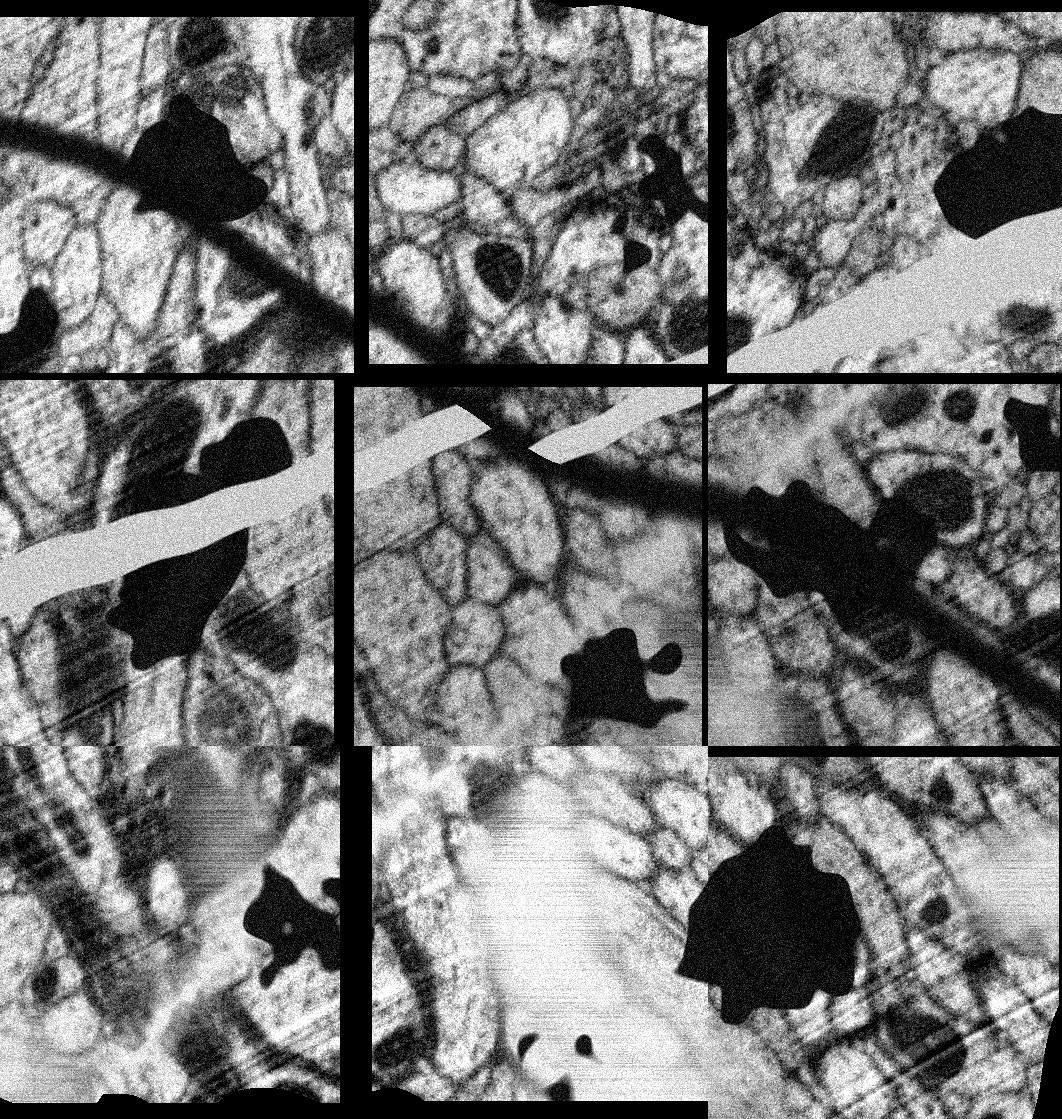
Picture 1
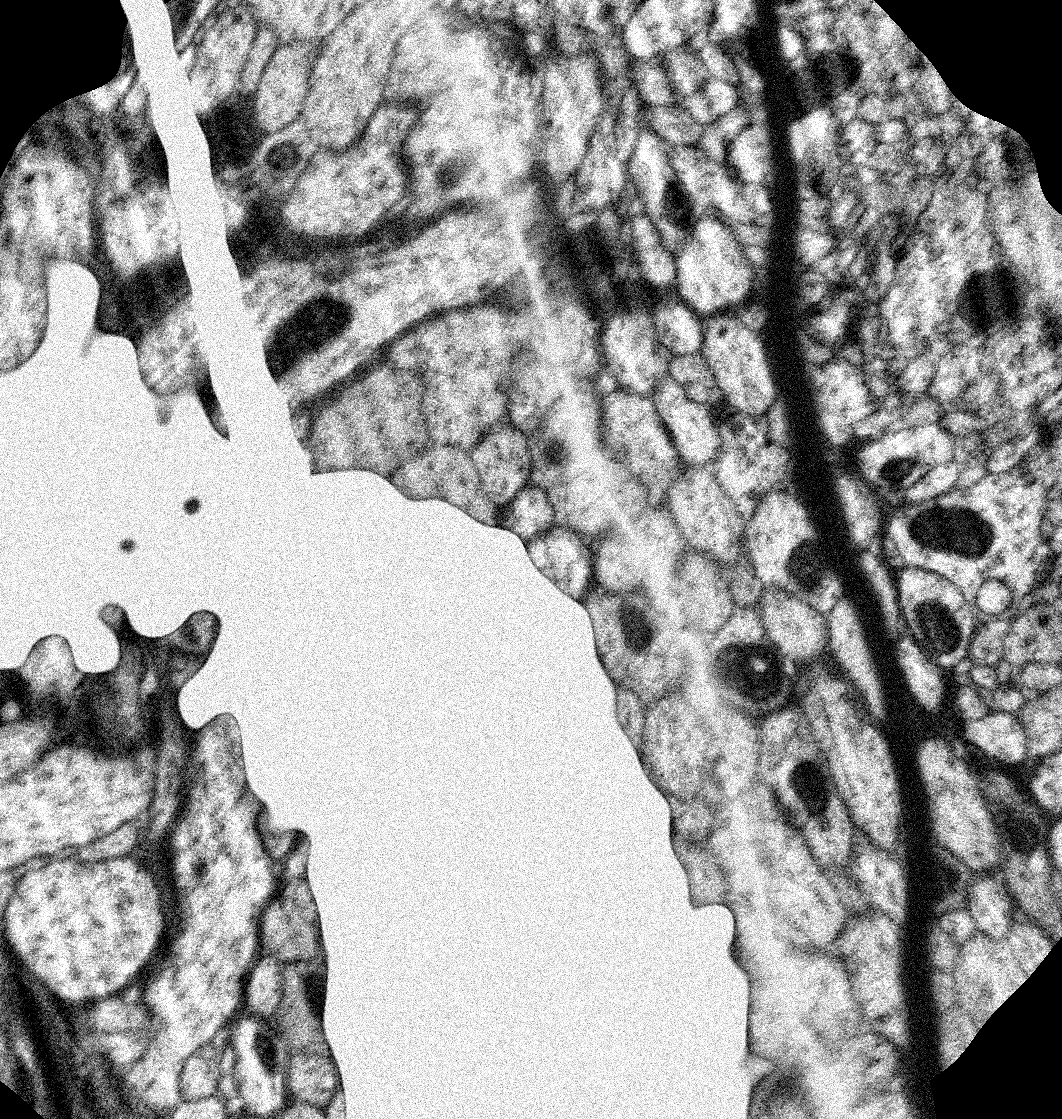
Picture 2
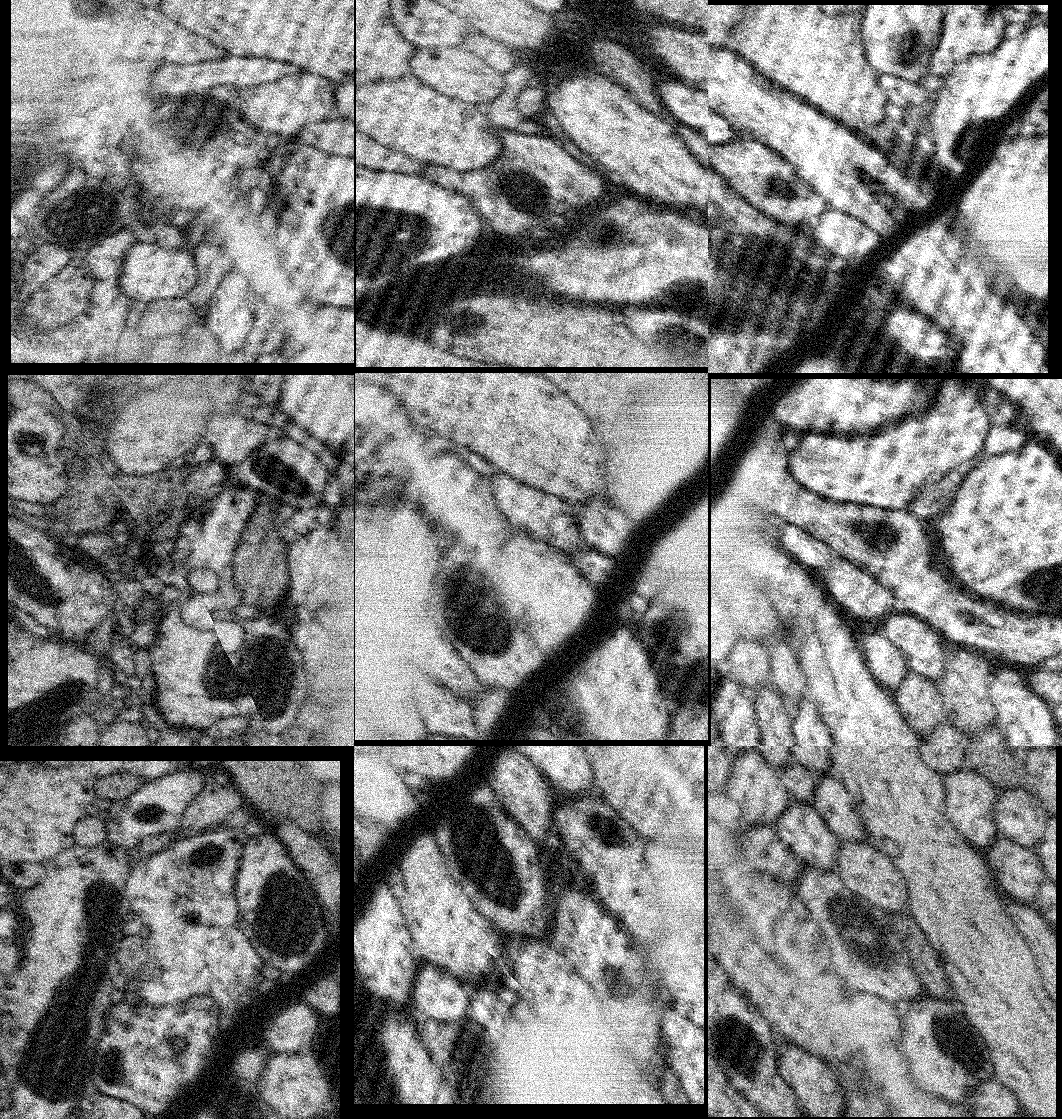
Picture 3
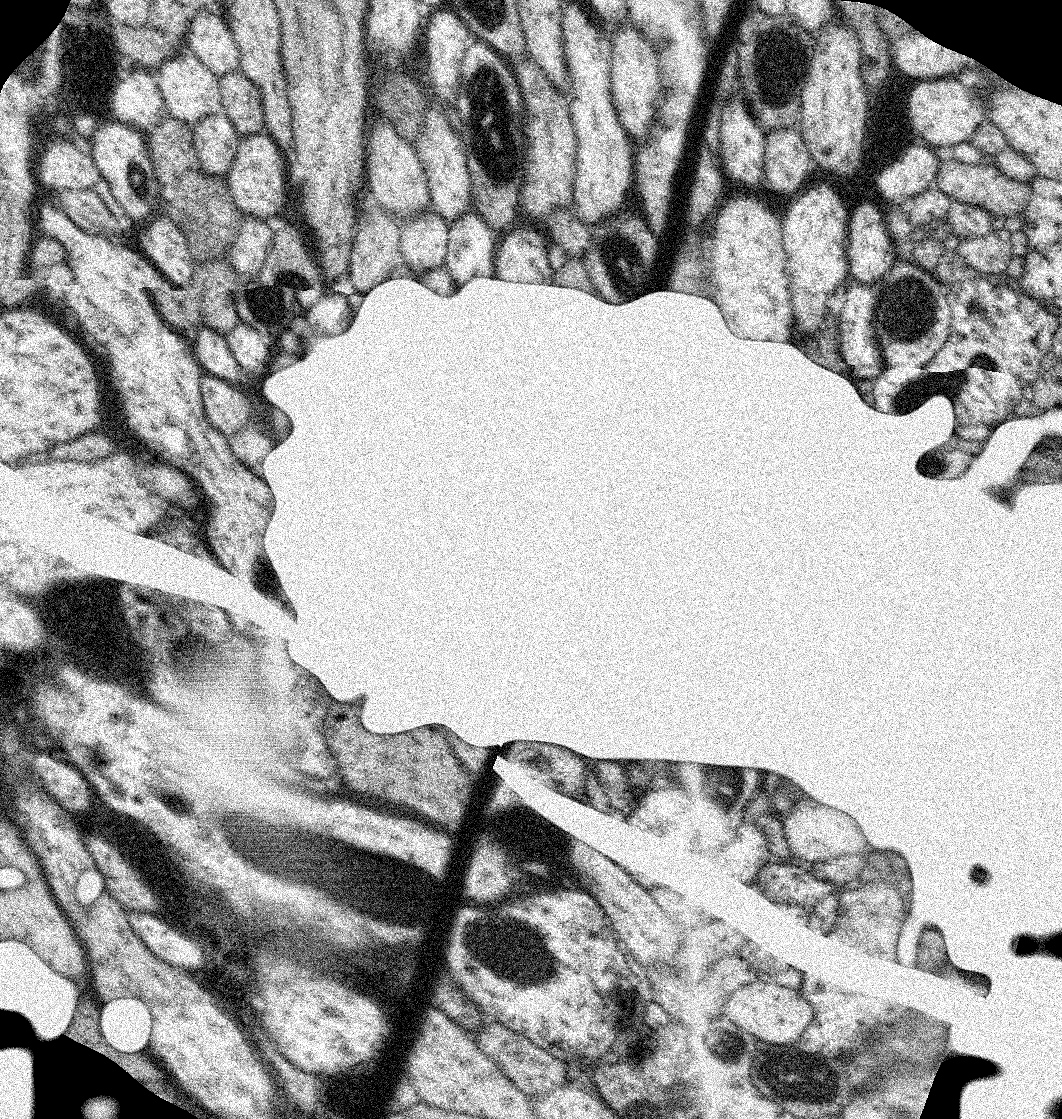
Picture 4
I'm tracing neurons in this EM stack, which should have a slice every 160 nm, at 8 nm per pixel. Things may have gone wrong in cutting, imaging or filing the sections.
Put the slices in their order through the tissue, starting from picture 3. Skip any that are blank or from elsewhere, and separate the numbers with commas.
3, 1, 4, 2

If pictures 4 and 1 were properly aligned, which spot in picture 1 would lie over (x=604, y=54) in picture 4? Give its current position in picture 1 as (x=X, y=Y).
(x=932, y=862)

